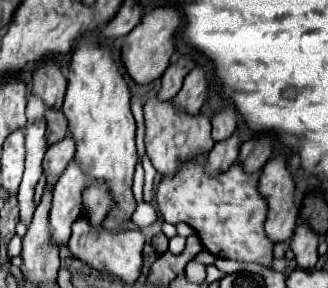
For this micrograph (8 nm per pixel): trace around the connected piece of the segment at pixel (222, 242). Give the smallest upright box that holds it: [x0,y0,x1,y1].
[155,156,273,266]

